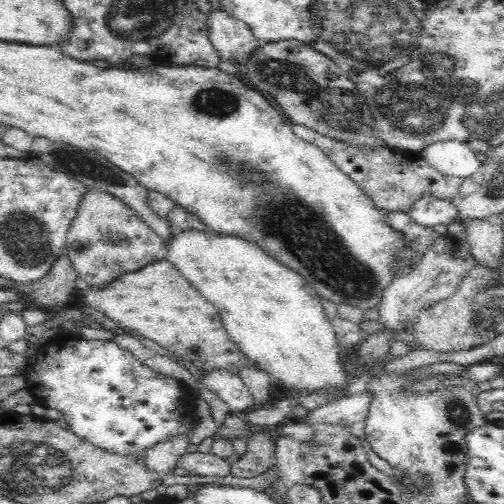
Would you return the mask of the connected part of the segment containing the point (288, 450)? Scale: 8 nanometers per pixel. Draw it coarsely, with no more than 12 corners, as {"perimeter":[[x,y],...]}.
{"perimeter":[[275,443],[275,468],[288,486],[303,482],[303,444]]}

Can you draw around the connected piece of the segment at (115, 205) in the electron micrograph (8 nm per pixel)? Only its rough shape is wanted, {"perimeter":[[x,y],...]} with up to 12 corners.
{"perimeter":[[87,190],[66,230],[83,286],[104,287],[163,254],[134,209]]}

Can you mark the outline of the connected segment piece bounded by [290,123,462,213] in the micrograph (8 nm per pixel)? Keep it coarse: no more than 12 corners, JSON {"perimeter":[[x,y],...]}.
{"perimeter":[[300,124],[315,144],[372,199],[406,210],[425,196],[448,199],[461,178],[421,156],[356,146]]}

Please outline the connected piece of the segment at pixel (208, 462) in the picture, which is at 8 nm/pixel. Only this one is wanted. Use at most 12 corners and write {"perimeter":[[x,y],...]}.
{"perimeter":[[211,452],[184,453],[178,468],[198,476],[228,476],[230,460]]}

